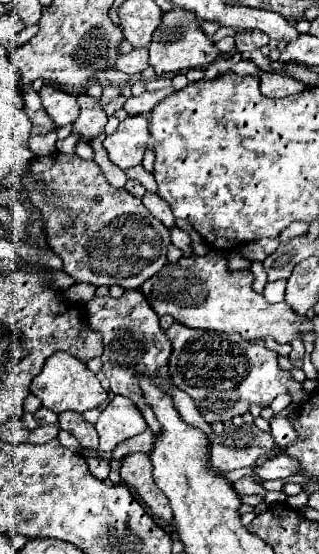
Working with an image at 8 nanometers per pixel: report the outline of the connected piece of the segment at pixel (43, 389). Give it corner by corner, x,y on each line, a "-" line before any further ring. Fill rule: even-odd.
56,351
52,357
46,359
42,371
32,381
30,391
42,401
44,407
52,409
54,413
62,413
62,411
84,413
86,409
98,407
106,399
106,391
102,389
98,377
88,369
88,365
64,351

